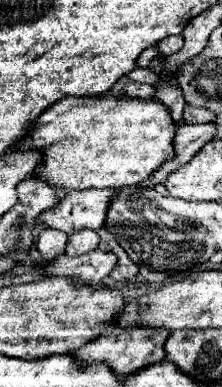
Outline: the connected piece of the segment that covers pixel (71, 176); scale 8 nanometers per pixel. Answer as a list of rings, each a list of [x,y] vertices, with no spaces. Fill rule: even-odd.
[[[64,98],[48,108],[30,134],[16,144],[20,150],[44,150],[44,162],[34,170],[56,188],[122,188],[148,180],[164,160],[172,160],[172,138],[178,124],[172,124],[168,108],[158,100],[136,98]]]

